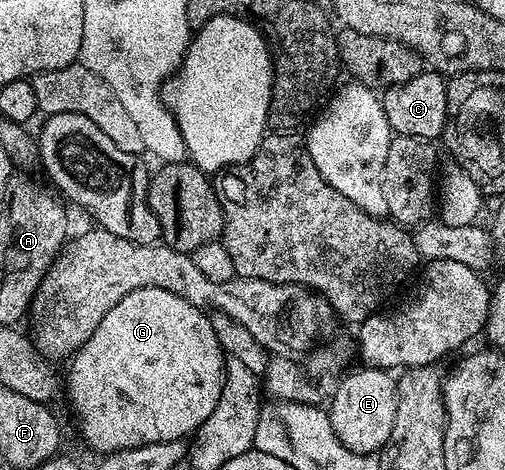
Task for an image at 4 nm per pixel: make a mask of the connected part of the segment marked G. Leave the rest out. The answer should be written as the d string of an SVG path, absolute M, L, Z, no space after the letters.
M142 288L125 294L125 298L121 298L121 302L117 302L117 306L113 306L109 314L105 314L105 318L101 318L97 330L93 330L93 334L79 347L70 364L71 373L66 373L65 376L65 392L69 400L71 396L71 404L75 407L75 416L79 419L79 432L93 451L106 454L120 452L126 448L146 448L148 444L168 444L195 434L217 407L226 380L227 361L223 347L217 342L211 316L204 309L185 302L185 298L177 298L177 294L169 294L169 290Z

